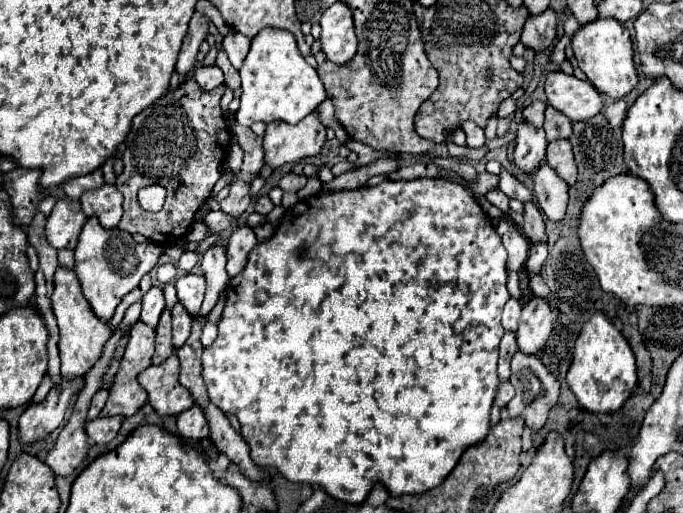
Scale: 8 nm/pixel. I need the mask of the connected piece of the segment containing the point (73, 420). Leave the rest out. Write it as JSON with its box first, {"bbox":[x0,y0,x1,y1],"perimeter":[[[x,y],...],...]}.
{"bbox":[45,301,141,475],"perimeter":[[[137,301],[131,305],[127,311],[125,311],[125,317],[123,317],[123,321],[117,325],[117,329],[115,329],[115,333],[113,333],[113,337],[107,341],[107,345],[105,345],[105,349],[103,349],[103,355],[101,355],[101,359],[91,367],[91,373],[87,373],[87,377],[85,377],[85,381],[87,381],[87,385],[85,385],[85,389],[79,393],[79,397],[77,397],[77,403],[75,403],[75,407],[73,407],[73,411],[71,411],[71,417],[69,417],[69,421],[65,423],[65,427],[61,429],[61,433],[59,433],[59,437],[57,437],[57,441],[55,441],[55,445],[53,445],[53,449],[47,453],[47,459],[45,459],[45,463],[51,467],[51,471],[55,473],[55,475],[69,475],[69,473],[73,473],[75,471],[75,467],[79,467],[81,465],[81,461],[87,457],[87,449],[89,449],[89,441],[87,441],[87,435],[85,435],[85,421],[87,421],[87,409],[89,409],[89,401],[91,401],[91,397],[93,397],[93,393],[103,385],[103,377],[105,377],[105,373],[107,373],[107,369],[109,369],[109,365],[111,365],[111,361],[115,359],[115,351],[117,351],[117,345],[119,345],[119,341],[123,339],[123,335],[127,333],[127,329],[129,329],[129,325],[131,323],[135,323],[137,319],[140,317],[141,312],[141,301]]]}

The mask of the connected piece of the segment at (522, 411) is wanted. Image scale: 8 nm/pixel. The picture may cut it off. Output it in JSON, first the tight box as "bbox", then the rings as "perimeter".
{"bbox":[507,353,559,429],"perimeter":[[[515,353],[511,361],[511,385],[515,387],[515,397],[507,405],[507,413],[511,417],[523,417],[527,425],[533,429],[541,429],[547,421],[549,409],[559,399],[559,381],[547,371],[539,355],[527,355],[527,353]]]}

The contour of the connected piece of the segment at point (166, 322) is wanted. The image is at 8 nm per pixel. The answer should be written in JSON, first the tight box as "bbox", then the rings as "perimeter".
{"bbox":[153,309,173,365],"perimeter":[[[165,309],[161,313],[159,325],[157,325],[157,339],[155,339],[155,355],[153,355],[153,365],[163,363],[167,357],[173,355],[171,347],[171,311]]]}

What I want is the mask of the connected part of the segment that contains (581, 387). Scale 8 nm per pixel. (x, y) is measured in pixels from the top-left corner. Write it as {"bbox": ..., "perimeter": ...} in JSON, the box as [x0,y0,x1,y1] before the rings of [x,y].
{"bbox":[567,311,637,413],"perimeter":[[[599,311],[583,325],[573,351],[573,363],[567,371],[567,385],[577,395],[579,405],[593,413],[611,413],[621,409],[637,385],[635,357],[621,331]]]}

